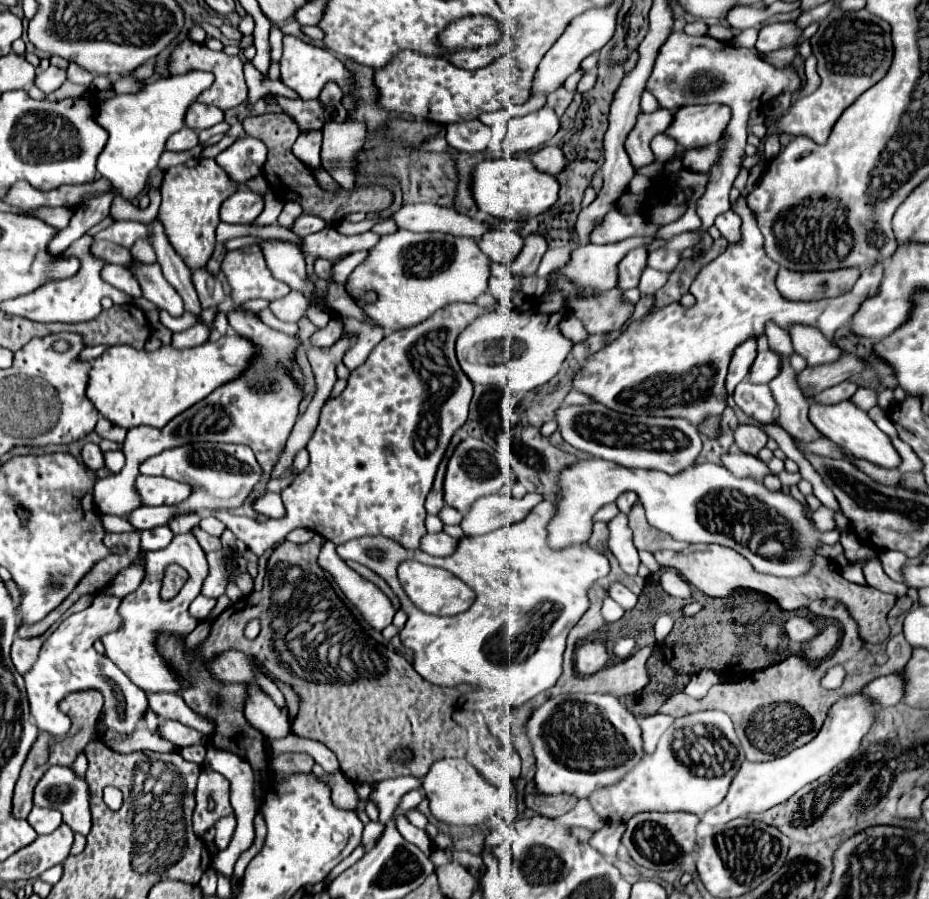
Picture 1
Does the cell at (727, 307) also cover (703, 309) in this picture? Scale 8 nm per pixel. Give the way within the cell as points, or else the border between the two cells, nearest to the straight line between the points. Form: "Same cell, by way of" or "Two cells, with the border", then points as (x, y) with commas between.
Same cell, by way of (715, 311)

